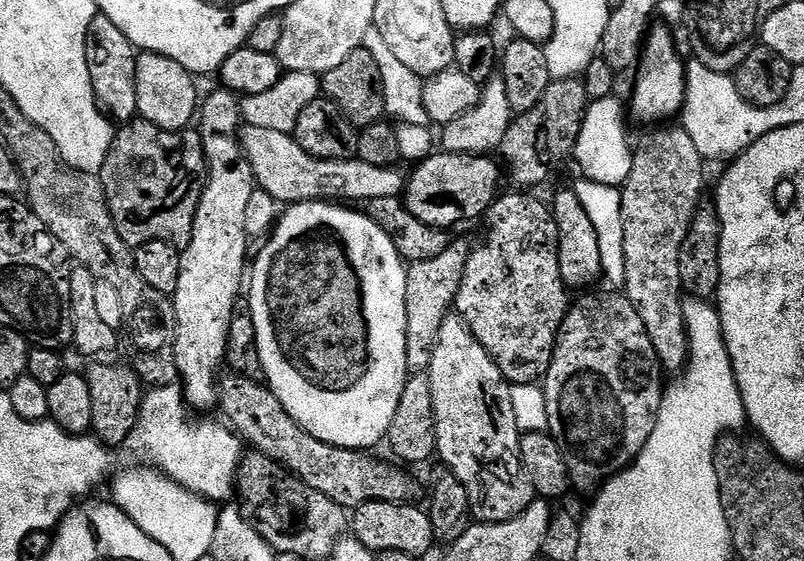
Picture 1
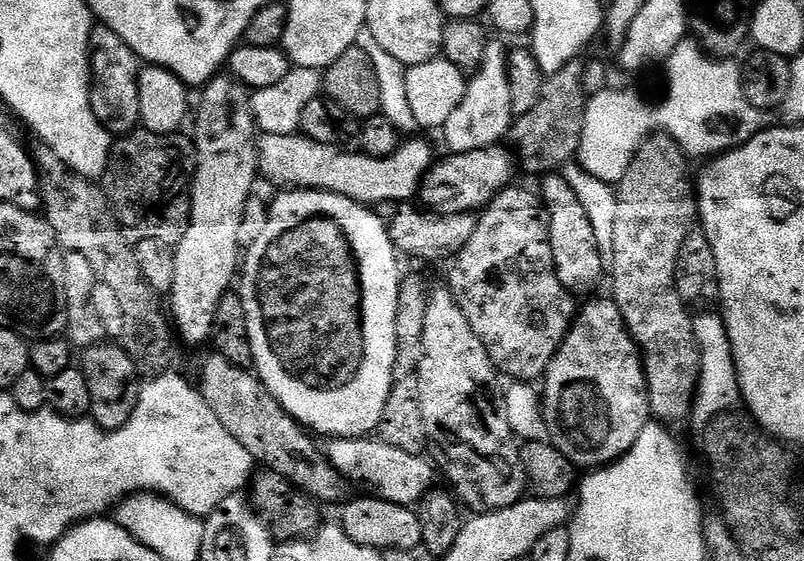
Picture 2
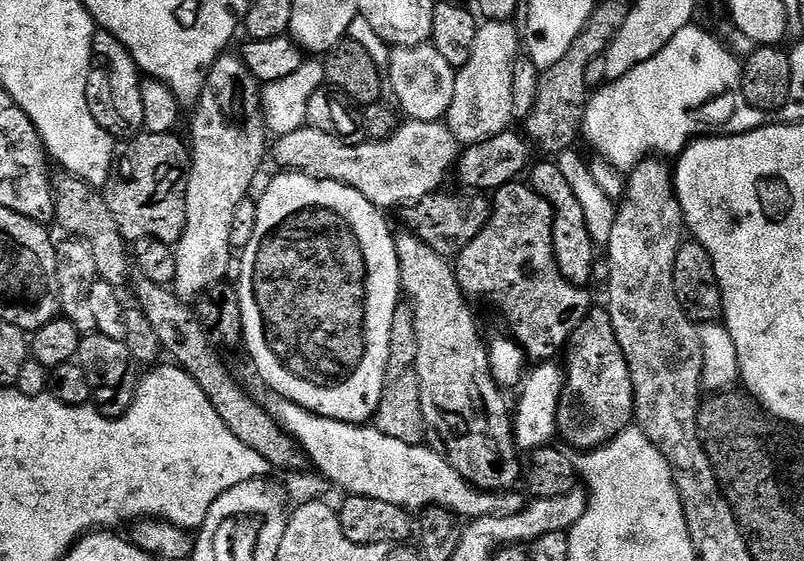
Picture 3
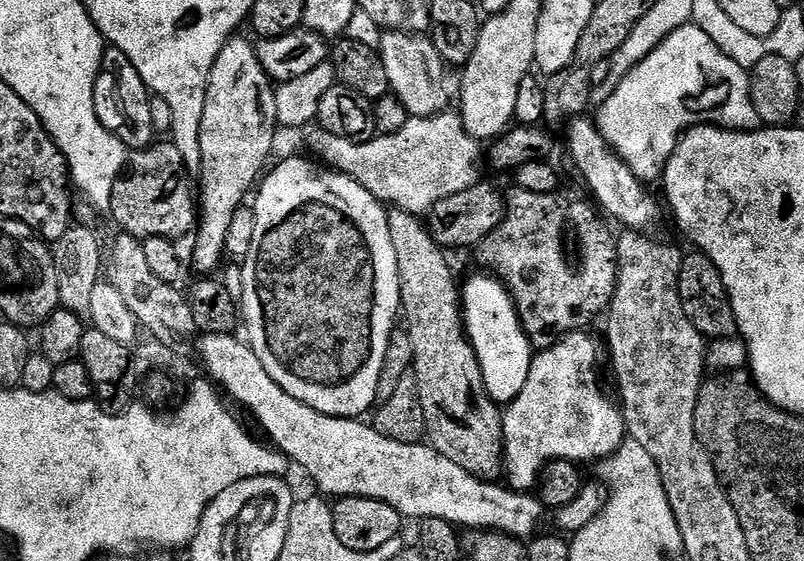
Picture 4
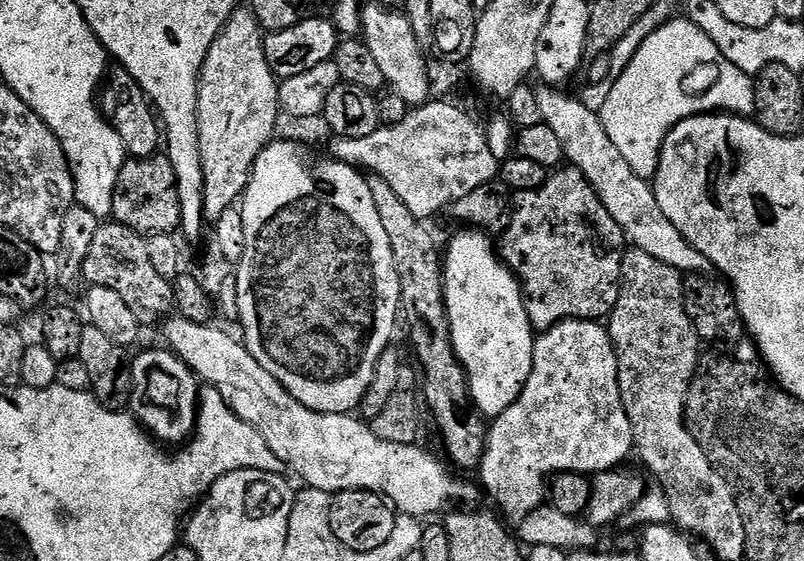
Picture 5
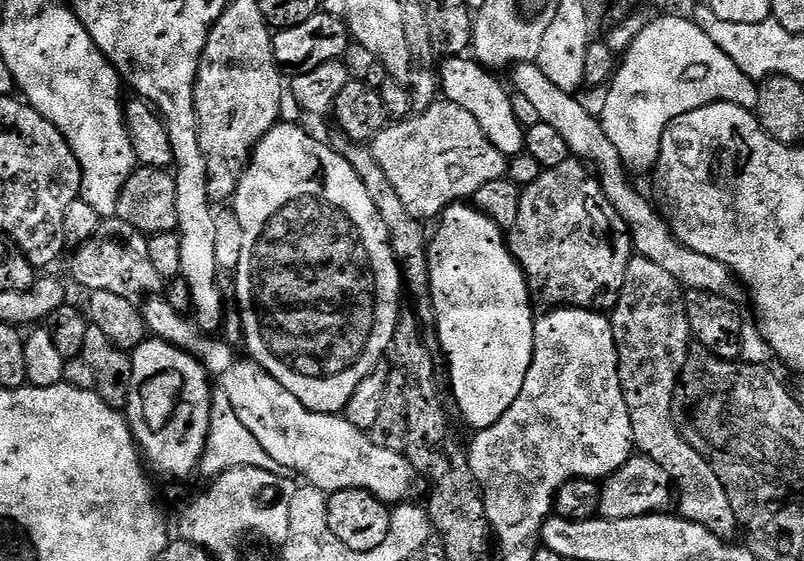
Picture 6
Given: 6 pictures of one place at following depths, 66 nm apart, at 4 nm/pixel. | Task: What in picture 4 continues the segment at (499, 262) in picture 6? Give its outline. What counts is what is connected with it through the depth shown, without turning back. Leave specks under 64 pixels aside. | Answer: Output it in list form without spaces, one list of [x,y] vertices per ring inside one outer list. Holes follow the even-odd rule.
[[[492,274],[483,275],[463,281],[464,330],[480,363],[488,396],[498,406],[507,406],[522,394],[522,386],[526,386],[526,378],[530,378],[534,349],[520,324],[516,304],[503,282]]]

